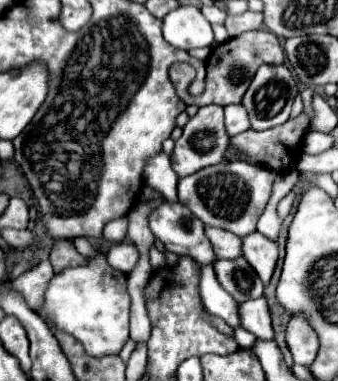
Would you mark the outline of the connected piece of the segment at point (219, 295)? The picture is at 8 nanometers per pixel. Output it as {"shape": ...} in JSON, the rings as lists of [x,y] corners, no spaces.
{"shape":[[[198,265],[200,271],[200,283],[198,291],[202,297],[202,305],[210,315],[222,317],[230,327],[240,325],[240,315],[238,315],[238,303],[222,289],[222,285],[216,279],[216,273],[212,265]]]}

